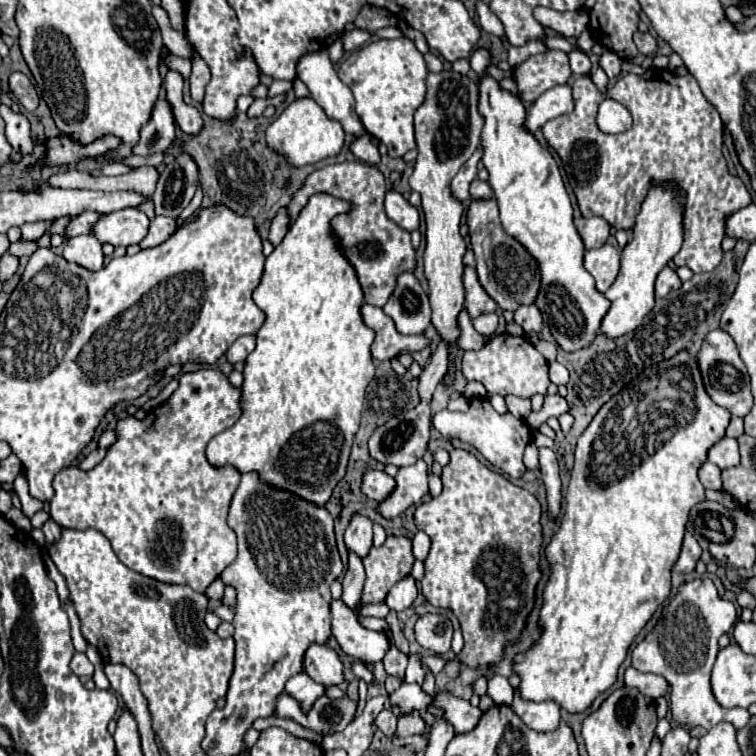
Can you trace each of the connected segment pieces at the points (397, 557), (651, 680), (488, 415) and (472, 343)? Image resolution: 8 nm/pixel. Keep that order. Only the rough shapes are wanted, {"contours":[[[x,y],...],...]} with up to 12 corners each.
{"contours":[[[388,535],[362,559],[360,601],[382,603],[414,565],[412,541]],[[626,669],[624,681],[646,697],[668,691],[664,677]],[[474,397],[432,425],[518,479],[532,441],[524,419]],[[466,309],[458,315],[458,347],[480,349],[486,339],[474,329]]]}

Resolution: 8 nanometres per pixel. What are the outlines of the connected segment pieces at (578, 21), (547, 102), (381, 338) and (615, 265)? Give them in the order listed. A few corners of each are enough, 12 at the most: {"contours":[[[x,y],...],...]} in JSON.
{"contours":[[[536,7],[534,19],[564,37],[580,37],[588,15]],[[556,85],[526,105],[524,129],[574,109],[570,85]],[[360,307],[364,325],[376,333],[372,355],[380,361],[402,351],[430,347],[422,335],[398,333],[380,307]],[[610,243],[590,249],[584,267],[606,293],[620,269],[620,251]]]}

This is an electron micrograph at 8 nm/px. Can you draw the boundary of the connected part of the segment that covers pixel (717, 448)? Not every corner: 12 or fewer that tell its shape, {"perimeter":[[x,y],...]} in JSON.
{"perimeter":[[722,437],[708,451],[720,469],[740,463],[738,443]]}

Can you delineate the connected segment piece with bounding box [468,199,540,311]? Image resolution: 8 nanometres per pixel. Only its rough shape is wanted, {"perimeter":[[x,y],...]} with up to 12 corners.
{"perimeter":[[494,199],[472,201],[480,285],[506,311],[534,303],[538,265],[502,231]]}

